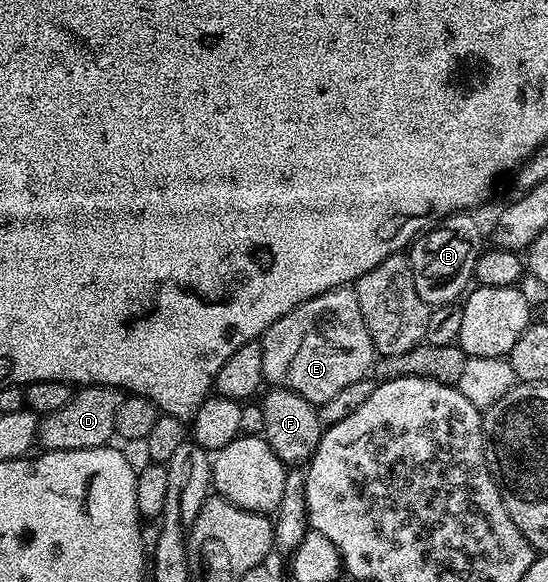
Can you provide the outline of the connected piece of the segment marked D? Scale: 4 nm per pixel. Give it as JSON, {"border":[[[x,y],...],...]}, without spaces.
{"border":[[[83,386],[56,412],[48,412],[38,419],[37,445],[43,451],[83,450],[105,446],[115,437],[116,412],[124,394],[115,386]]]}

